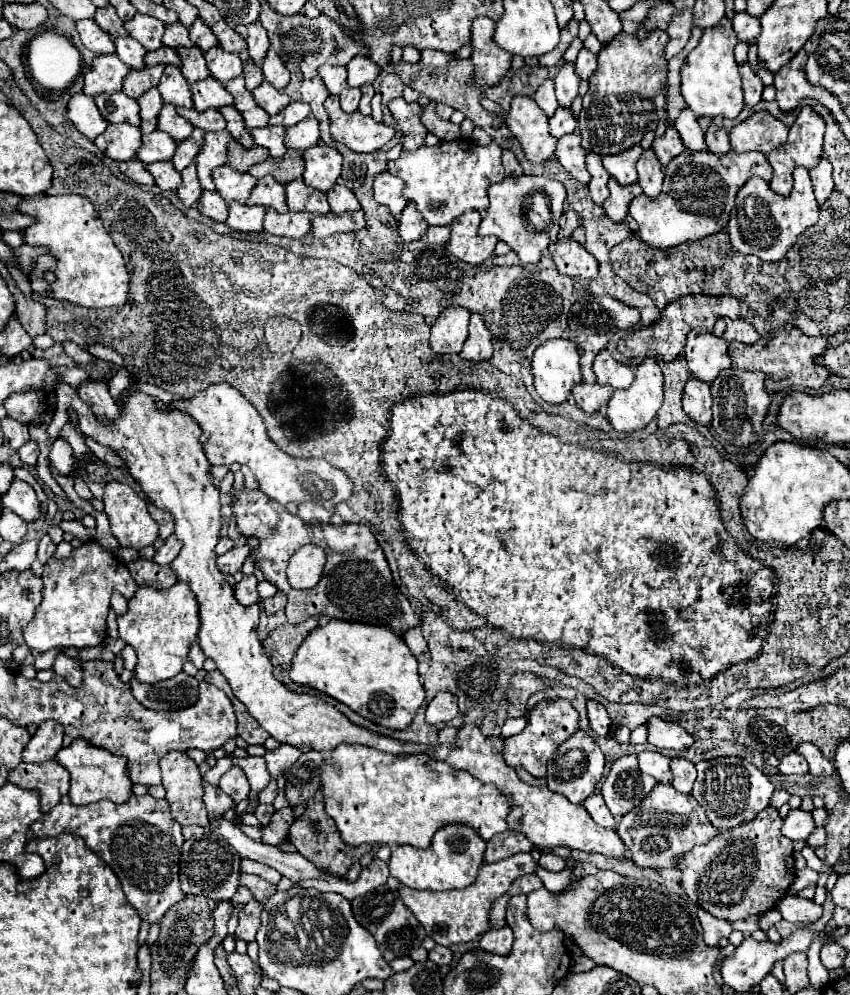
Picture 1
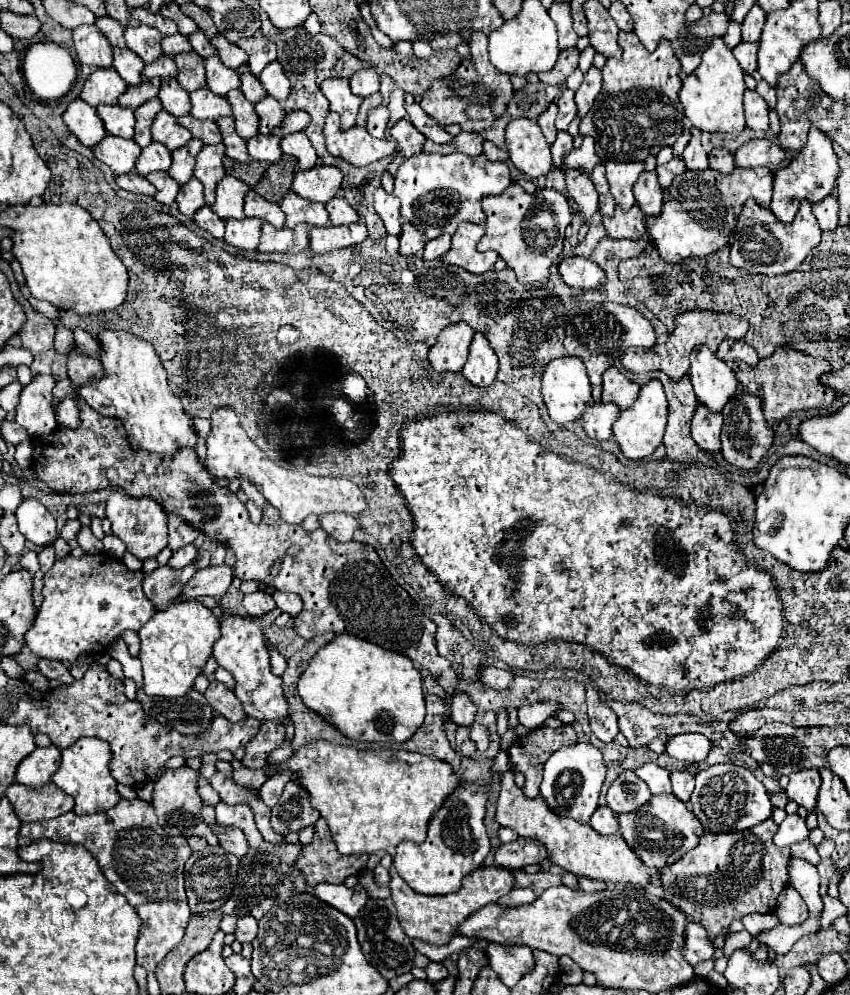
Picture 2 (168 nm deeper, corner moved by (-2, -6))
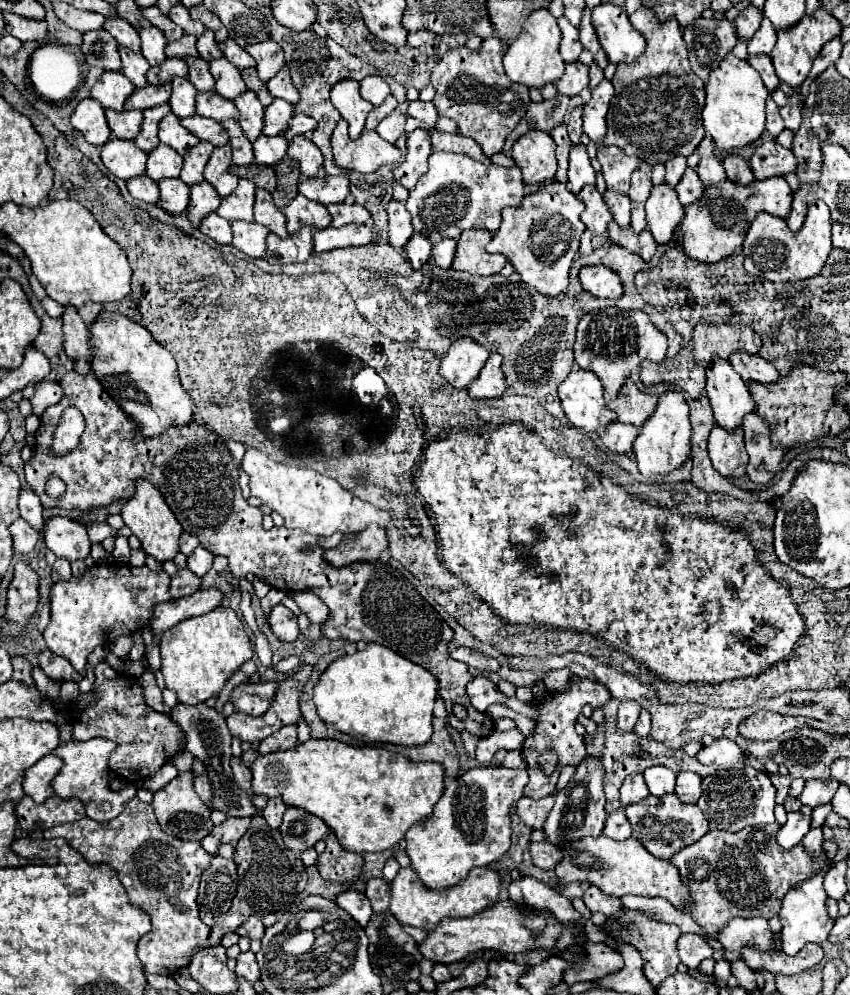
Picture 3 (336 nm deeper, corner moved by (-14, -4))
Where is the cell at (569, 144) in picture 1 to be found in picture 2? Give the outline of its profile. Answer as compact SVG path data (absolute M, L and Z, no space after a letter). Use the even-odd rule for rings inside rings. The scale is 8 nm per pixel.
M568 168L568 170L564 170L564 174L566 174L568 192L570 192L572 200L578 204L578 210L586 218L594 216L594 212L598 210L598 192L596 192L596 186L592 184L588 172Z

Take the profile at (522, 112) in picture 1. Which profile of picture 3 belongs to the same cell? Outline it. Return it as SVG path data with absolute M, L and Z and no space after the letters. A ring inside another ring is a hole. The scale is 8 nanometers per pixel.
M528 132L514 142L510 156L522 170L524 184L540 184L556 174L556 144L546 132Z

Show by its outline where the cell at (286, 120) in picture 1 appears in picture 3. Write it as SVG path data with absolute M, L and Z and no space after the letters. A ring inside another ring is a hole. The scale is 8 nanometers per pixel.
M294 114L288 128L280 132L280 136L284 136L286 140L292 140L294 136L310 136L312 130L316 128L316 120L306 116L306 114Z

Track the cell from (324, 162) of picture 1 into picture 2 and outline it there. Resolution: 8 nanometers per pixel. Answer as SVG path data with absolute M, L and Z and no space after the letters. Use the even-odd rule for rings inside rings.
M318 164L310 170L296 170L292 190L310 202L326 204L336 196L342 184L342 172L336 166Z

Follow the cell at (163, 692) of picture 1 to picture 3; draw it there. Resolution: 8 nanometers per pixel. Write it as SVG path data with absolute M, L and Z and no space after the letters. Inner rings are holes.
M204 702L196 704L196 706L186 706L186 704L178 704L172 710L172 720L186 732L186 750L200 758L206 766L206 774L210 778L212 784L212 800L210 800L210 810L218 810L224 812L226 816L254 816L256 808L250 800L250 796L240 790L234 780L232 780L232 768L230 768L230 740L232 734L226 726L226 720L222 714L218 714L214 708L208 708Z

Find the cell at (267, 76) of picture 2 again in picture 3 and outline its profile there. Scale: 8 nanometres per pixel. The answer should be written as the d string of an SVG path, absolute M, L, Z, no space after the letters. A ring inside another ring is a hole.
M286 66L278 72L278 76L274 76L270 82L266 82L266 88L270 90L270 94L272 94L274 98L282 98L282 100L290 102L292 106L298 104L298 100L300 100L300 94L298 94L298 90L296 90L294 84L292 84L290 72L288 72Z

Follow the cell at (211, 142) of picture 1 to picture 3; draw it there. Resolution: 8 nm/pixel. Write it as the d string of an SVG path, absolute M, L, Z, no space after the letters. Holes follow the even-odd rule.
M226 144L226 146L214 148L204 170L204 180L210 182L220 196L232 194L238 184L238 176L228 172L230 164L232 164L232 148Z

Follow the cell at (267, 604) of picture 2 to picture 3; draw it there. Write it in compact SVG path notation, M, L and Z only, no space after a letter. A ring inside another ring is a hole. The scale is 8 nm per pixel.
M282 604L274 606L274 610L272 610L270 628L282 642L296 642L298 636L300 636L300 628L298 628L296 616Z

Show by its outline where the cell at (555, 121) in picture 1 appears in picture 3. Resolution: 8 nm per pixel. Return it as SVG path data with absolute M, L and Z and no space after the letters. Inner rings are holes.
M578 144L578 148L570 150L568 190L572 194L578 194L588 184L596 184L596 174L594 174L594 168L590 166L590 158L586 154L586 148L582 144Z

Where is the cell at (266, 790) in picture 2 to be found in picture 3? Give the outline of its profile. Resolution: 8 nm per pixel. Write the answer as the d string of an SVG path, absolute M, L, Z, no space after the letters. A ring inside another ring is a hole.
M268 800L268 806L266 806L266 810L262 812L262 816L266 818L266 822L268 822L272 828L278 828L278 826L282 824L284 810L286 810L286 806L282 804L282 800Z

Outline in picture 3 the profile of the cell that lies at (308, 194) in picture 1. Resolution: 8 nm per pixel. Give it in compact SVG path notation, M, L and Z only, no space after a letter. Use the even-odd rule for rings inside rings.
M298 194L284 208L284 216L286 216L288 234L294 234L302 226L310 226L310 228L316 228L316 230L330 226L328 210L322 204L318 204L318 202L310 202L302 194Z

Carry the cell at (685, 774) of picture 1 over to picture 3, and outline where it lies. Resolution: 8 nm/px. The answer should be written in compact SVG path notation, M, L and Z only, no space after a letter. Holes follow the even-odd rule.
M678 772L674 792L684 804L696 804L700 794L702 794L700 782L702 782L702 778L698 774L694 774L694 772Z

